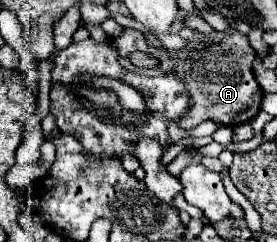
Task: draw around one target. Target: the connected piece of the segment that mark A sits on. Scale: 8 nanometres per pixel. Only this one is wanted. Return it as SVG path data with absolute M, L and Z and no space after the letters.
M127 28L119 38L113 40L119 46L119 58L125 62L125 56L135 50L145 50L153 54L159 62L161 72L167 70L179 70L183 78L187 78L187 92L191 94L191 110L187 116L183 116L181 126L185 130L195 128L203 120L215 120L223 126L229 126L233 122L249 122L259 110L261 110L261 86L257 84L251 62L255 60L257 52L251 48L247 36L243 36L239 30L229 28L225 32L217 32L213 38L207 34L199 34L197 38L191 38L187 48L179 52L179 56L167 56L165 50L157 50L147 44L145 36L139 30Z

